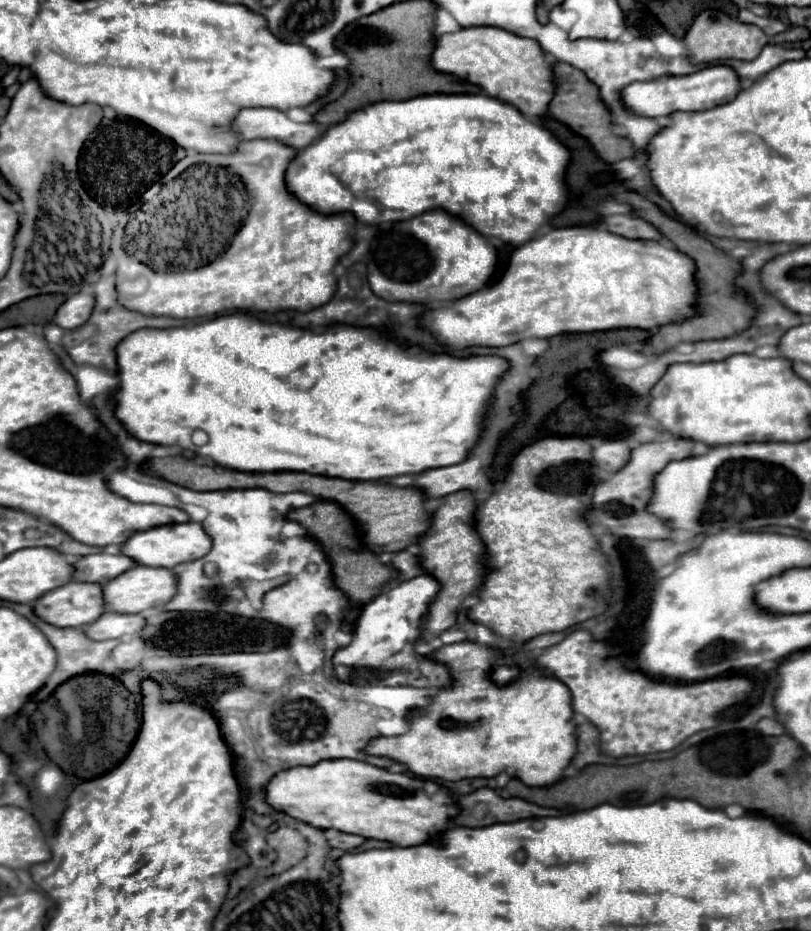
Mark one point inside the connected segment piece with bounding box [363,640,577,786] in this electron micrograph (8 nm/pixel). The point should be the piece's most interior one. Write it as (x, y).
(471, 729)

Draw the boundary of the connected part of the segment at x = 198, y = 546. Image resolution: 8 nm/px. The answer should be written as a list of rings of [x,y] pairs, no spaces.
[[[185,522],[185,524],[167,524],[167,526],[155,526],[149,530],[141,530],[135,532],[133,536],[129,536],[123,546],[121,546],[121,554],[131,558],[135,564],[141,566],[151,566],[151,568],[173,568],[177,564],[189,562],[189,560],[197,560],[201,556],[205,556],[211,548],[211,540],[209,536],[203,532],[201,524],[197,522]]]

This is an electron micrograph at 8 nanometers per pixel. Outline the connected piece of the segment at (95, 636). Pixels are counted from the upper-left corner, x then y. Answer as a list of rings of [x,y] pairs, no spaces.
[[[103,612],[93,624],[85,626],[85,634],[91,640],[111,640],[111,638],[127,638],[141,632],[145,626],[145,618],[141,614],[115,614]]]

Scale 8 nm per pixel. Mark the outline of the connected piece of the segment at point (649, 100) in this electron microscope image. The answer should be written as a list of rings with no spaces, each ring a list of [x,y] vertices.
[[[709,66],[689,76],[667,76],[649,82],[633,82],[621,90],[621,100],[625,100],[625,108],[637,116],[657,118],[669,116],[671,112],[701,112],[715,108],[719,104],[727,104],[739,92],[739,78],[729,66]]]

